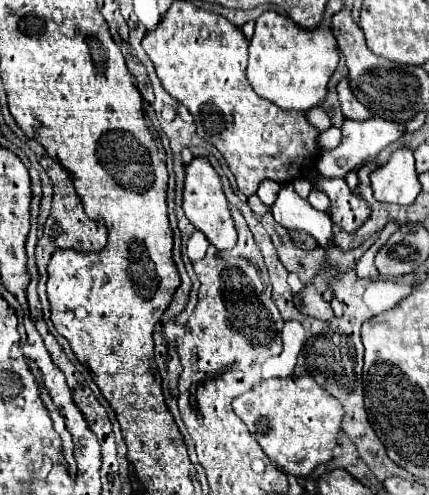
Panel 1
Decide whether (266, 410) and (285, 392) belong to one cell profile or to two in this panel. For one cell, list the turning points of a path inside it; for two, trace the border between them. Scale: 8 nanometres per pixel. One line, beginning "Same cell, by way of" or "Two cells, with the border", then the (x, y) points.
Same cell, by way of (266, 408)

